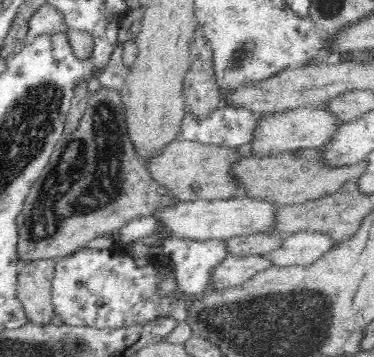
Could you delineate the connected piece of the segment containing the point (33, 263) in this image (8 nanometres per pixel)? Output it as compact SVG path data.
M53 258L28 259L19 269L18 299L36 326L48 325L53 316L51 282L56 264Z

